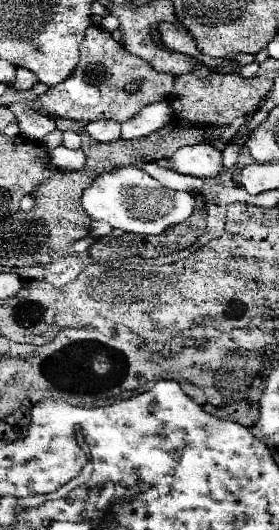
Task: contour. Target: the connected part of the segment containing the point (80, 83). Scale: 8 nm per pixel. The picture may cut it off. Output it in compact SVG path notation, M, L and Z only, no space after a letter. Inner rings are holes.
M90 25L86 29L84 43L80 45L80 61L76 69L64 83L54 85L44 95L40 95L38 103L50 117L76 121L114 119L118 123L124 123L140 113L140 109L144 109L146 105L166 99L172 93L172 83L172 75L154 71L148 61L128 53L118 41L114 41L106 29ZM128 83L138 83L136 93L126 93Z

